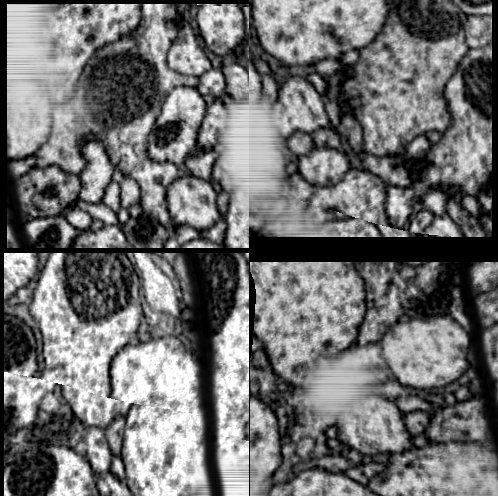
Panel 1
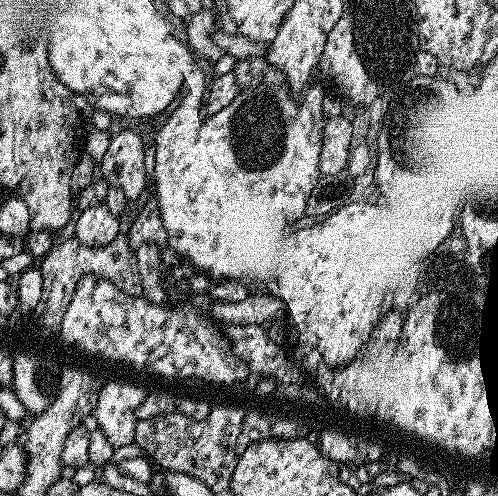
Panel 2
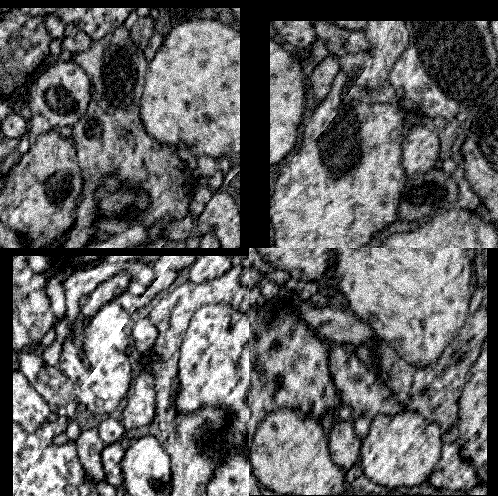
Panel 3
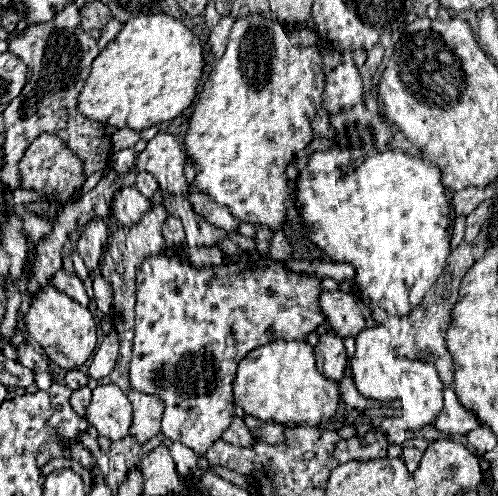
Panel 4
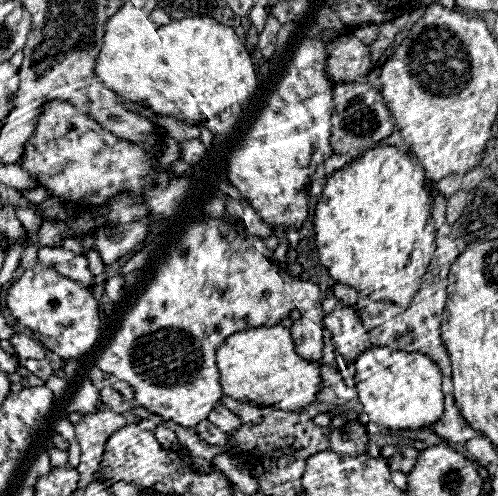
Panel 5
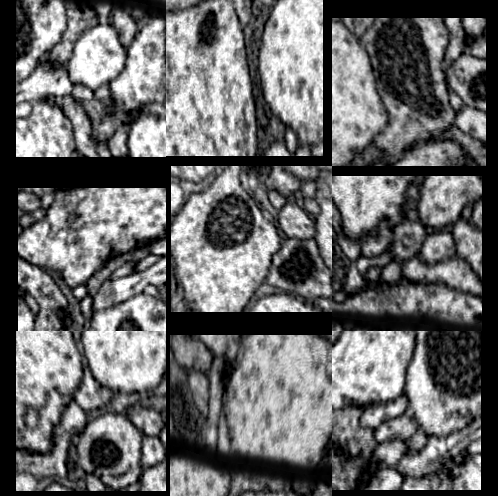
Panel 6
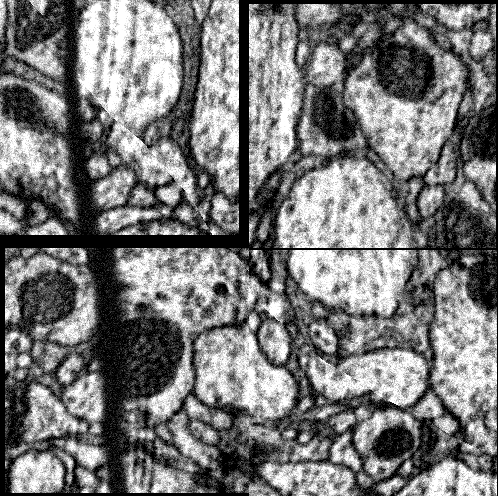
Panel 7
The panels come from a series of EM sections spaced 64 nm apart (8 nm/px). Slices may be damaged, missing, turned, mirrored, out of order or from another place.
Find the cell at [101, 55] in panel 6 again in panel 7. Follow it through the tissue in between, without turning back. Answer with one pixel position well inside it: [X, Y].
[91, 397]

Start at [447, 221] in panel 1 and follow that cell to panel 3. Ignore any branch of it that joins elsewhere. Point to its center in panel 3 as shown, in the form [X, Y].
[99, 376]

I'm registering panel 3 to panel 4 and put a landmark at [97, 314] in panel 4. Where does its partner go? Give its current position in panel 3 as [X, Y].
[133, 355]

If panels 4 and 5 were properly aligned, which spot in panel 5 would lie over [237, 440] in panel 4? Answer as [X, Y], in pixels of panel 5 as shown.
[220, 422]

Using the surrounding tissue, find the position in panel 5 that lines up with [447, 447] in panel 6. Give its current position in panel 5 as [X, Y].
[179, 427]

